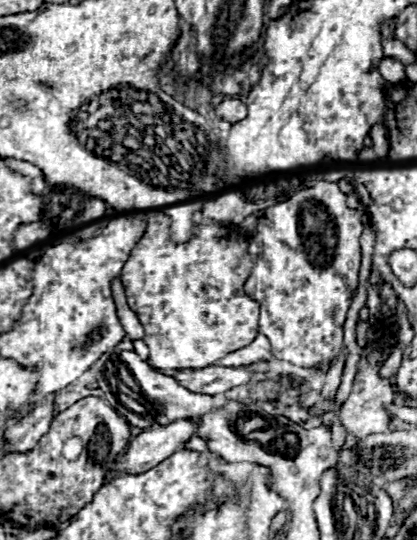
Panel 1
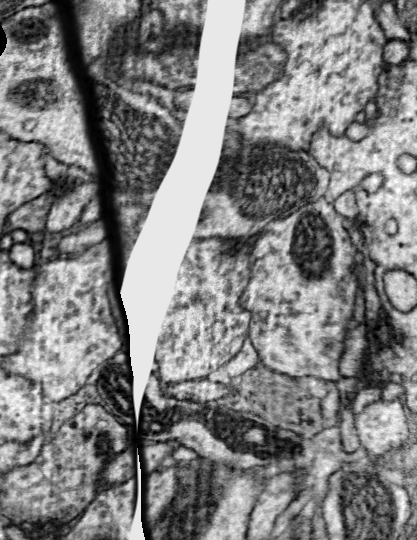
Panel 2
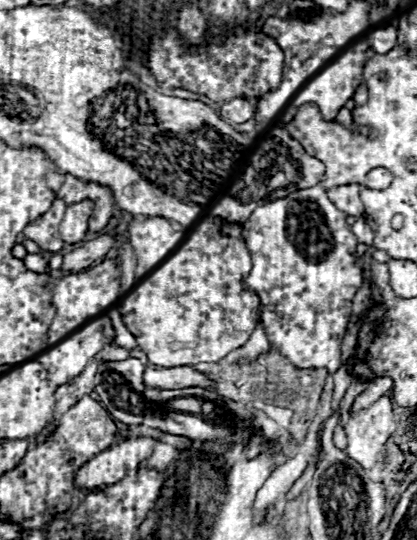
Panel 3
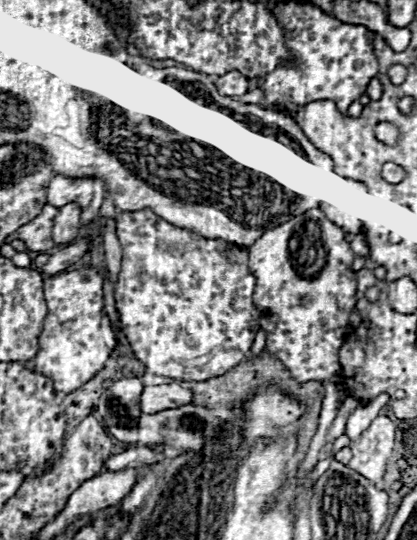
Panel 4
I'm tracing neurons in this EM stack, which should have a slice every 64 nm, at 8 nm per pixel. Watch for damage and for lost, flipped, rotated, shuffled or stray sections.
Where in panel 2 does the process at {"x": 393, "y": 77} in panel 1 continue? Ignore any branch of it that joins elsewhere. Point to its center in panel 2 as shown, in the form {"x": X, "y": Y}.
{"x": 394, "y": 52}

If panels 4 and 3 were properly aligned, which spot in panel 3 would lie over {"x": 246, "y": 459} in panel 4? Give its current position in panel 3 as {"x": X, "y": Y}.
{"x": 246, "y": 443}

